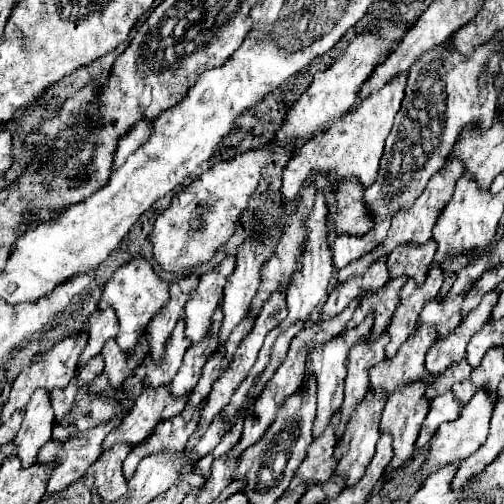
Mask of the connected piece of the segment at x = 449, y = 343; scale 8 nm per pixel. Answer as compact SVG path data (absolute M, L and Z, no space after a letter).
M491 290L483 296L481 304L477 308L473 308L467 318L461 320L461 324L447 334L445 338L439 338L427 352L427 370L431 374L441 374L441 370L447 370L451 364L461 362L461 358L465 358L465 346L469 342L469 338L487 322L487 318L491 316L493 306L497 304L497 290Z

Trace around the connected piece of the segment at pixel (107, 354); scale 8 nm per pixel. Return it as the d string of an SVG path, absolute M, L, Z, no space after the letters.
M115 340L105 342L101 356L105 358L105 372L109 374L113 388L119 388L123 384L123 380L129 376L129 372L133 372L139 364L139 356L121 352Z

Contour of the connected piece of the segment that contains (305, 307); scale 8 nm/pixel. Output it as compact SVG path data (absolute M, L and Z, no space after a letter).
M317 192L315 196L315 204L313 204L313 210L309 214L309 218L305 220L305 230L307 230L307 240L305 240L305 252L303 252L303 266L301 270L297 270L293 274L293 280L291 280L291 286L287 290L287 310L289 310L289 316L285 318L285 322L279 326L279 328L285 328L285 326L291 326L295 322L307 322L309 320L309 314L313 312L313 308L327 296L327 284L329 284L329 278L331 278L331 250L329 250L329 232L327 232L327 204L325 204L325 196L321 192Z

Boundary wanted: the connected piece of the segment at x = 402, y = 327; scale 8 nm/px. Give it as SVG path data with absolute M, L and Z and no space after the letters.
M433 266L427 274L427 280L419 286L415 280L409 280L401 292L399 292L399 298L401 298L401 304L397 306L393 318L391 318L391 324L389 324L389 336L391 336L391 342L389 346L385 348L387 356L393 356L397 354L399 346L409 338L409 334L413 334L415 326L417 326L417 318L423 310L423 304L429 300L429 298L435 298L439 294L439 288L445 280L445 272L443 268L439 266Z

